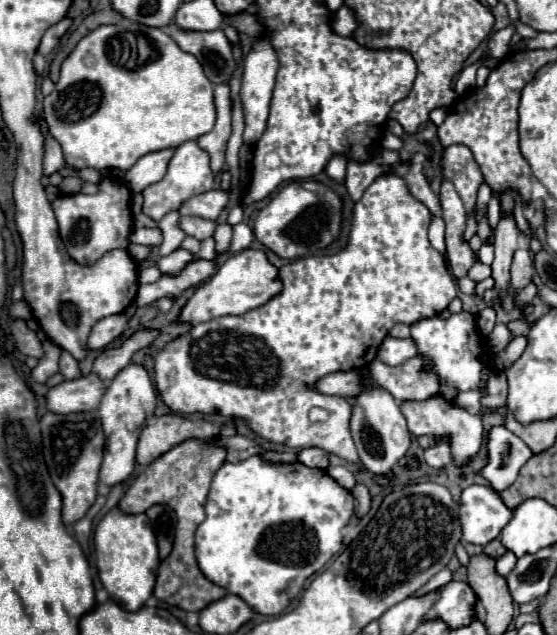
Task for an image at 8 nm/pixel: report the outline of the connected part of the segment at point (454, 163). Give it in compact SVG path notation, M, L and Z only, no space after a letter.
M453 144L441 150L441 162L439 162L441 178L453 182L455 190L459 192L465 212L467 212L467 226L463 232L463 240L469 242L475 234L487 242L493 234L489 222L477 222L477 188L483 182L483 176L479 172L479 166L475 164L475 158L471 150L463 144Z

